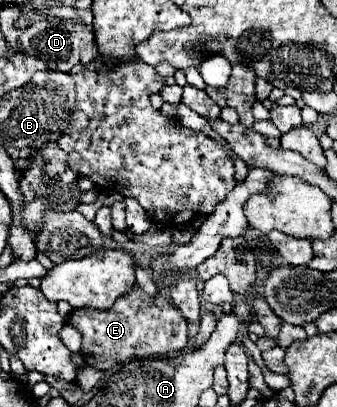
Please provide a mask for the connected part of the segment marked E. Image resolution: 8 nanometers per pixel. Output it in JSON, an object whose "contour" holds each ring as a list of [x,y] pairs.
{"contour":[[[139,286],[127,296],[119,298],[109,310],[77,308],[69,314],[67,324],[81,332],[83,344],[81,354],[85,362],[97,370],[111,370],[117,364],[127,364],[133,358],[147,356],[171,356],[185,350],[187,346],[187,322],[179,310],[175,310],[169,300],[161,294],[155,298],[147,296]]]}

